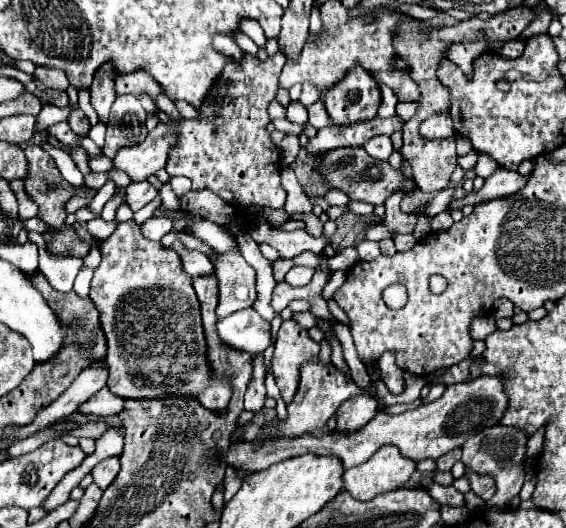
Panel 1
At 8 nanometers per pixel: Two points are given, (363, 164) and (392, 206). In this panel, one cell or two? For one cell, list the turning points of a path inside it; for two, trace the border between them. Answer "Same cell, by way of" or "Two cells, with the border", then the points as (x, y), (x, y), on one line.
Two cells, with the border (384, 205), (385, 201), (391, 195), (394, 195), (396, 192), (403, 191), (405, 195)

